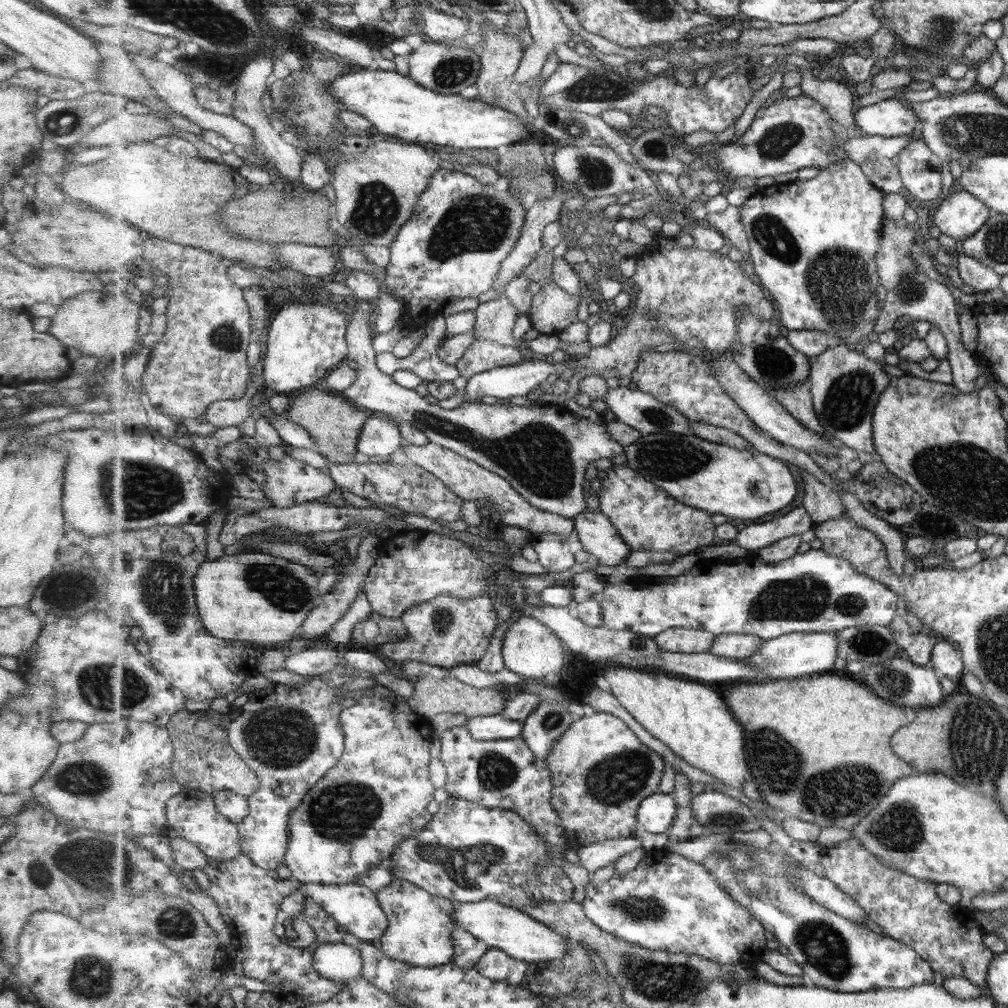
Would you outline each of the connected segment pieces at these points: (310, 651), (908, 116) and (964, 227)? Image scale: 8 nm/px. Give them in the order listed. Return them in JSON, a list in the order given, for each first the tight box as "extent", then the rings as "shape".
[{"extent":[285,642,344,676],"shape":[[[315,642],[309,647],[285,659],[285,669],[301,676],[319,676],[327,674],[341,664],[344,648],[329,648],[323,643]]]},{"extent":[854,99,920,136],"shape":[[[883,99],[872,105],[859,107],[854,119],[867,136],[899,136],[918,134],[920,118],[912,109],[913,103],[895,99]]]},{"extent":[931,189,992,241],"shape":[[[963,189],[943,200],[932,210],[931,218],[941,232],[964,241],[981,230],[992,213],[986,202]]]}]

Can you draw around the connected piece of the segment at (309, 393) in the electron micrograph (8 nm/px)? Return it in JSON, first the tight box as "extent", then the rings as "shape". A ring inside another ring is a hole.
{"extent":[287,385,370,464],"shape":[[[321,385],[308,388],[293,398],[287,416],[307,429],[318,444],[318,452],[324,455],[328,464],[352,464],[357,456],[358,442],[363,427],[370,417],[367,412],[359,410],[357,405],[347,401],[340,393],[329,391]]]}

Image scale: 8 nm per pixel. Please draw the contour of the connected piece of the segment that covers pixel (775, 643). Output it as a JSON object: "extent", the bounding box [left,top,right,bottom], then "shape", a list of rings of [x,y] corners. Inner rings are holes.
{"extent":[743,632,838,682],"shape":[[[799,632],[784,634],[779,638],[772,638],[761,643],[759,650],[746,658],[754,668],[762,670],[762,673],[758,678],[743,678],[743,682],[793,679],[811,676],[817,673],[825,673],[827,670],[833,669],[833,662],[837,660],[837,656],[838,638],[836,632]]]}

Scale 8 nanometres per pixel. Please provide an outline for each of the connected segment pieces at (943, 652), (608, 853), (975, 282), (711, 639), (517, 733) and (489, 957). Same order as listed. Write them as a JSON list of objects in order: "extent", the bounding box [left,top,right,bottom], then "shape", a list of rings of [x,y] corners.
[{"extent":[929,639,965,680],"shape":[[[946,639],[938,641],[933,645],[929,666],[934,669],[941,678],[951,678],[959,680],[965,672],[963,652],[957,650],[953,643]]]},{"extent":[577,837,642,873],"shape":[[[631,837],[623,840],[611,840],[591,845],[581,845],[577,851],[579,864],[593,873],[600,868],[618,861],[622,856],[629,855],[642,848],[641,840]]]},{"extent":[956,253,1003,292],"shape":[[[962,253],[956,256],[956,268],[959,277],[966,286],[971,286],[975,292],[989,292],[1000,288],[1003,277],[992,268],[985,266],[980,260]]]},{"extent":[654,628,718,654],"shape":[[[675,628],[664,630],[654,639],[663,650],[693,654],[710,651],[718,636],[704,628]]]},{"extent":[467,714,523,740],"shape":[[[502,714],[471,717],[467,721],[470,733],[479,740],[510,739],[522,736],[523,721],[510,719]]]},{"extent":[475,949,531,985],"shape":[[[491,949],[476,964],[475,968],[487,978],[521,985],[523,976],[527,976],[531,963],[513,958],[503,950]]]}]

